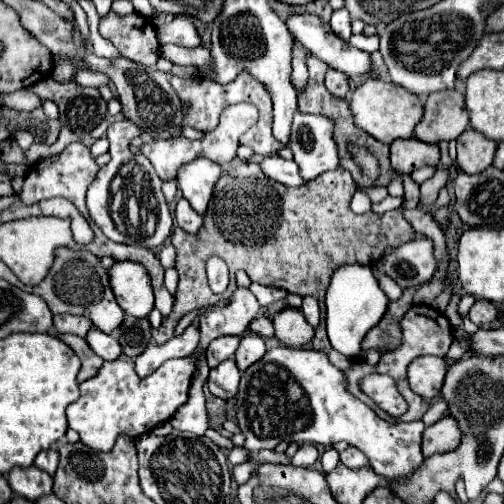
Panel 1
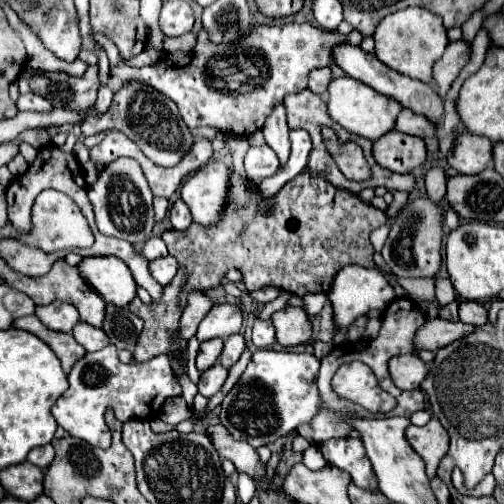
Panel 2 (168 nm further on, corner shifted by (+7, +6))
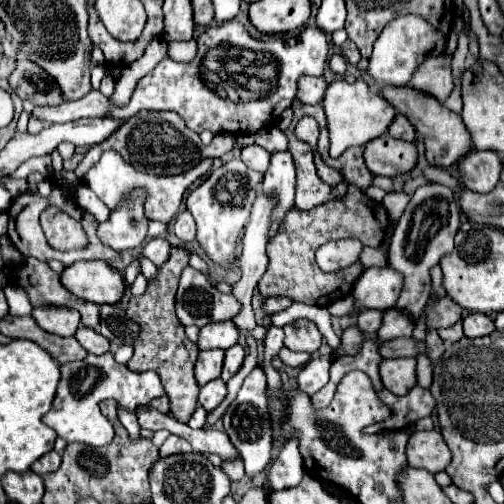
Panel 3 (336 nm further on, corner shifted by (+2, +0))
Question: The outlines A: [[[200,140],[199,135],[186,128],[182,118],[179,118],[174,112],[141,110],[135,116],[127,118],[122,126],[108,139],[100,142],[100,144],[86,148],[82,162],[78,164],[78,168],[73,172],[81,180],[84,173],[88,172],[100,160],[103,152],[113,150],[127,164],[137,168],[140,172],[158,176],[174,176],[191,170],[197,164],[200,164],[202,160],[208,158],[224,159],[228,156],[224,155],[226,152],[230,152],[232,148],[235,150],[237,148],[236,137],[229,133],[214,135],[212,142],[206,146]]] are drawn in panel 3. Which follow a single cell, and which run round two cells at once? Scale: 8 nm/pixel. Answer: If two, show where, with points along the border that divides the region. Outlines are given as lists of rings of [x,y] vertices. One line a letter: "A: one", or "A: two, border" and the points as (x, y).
A: one

